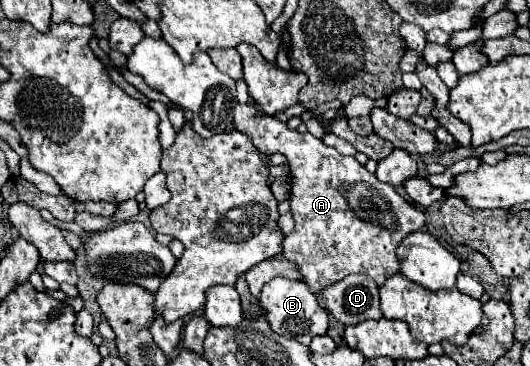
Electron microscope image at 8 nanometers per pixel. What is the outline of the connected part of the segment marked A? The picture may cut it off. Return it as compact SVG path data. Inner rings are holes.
M255 103L237 105L233 123L237 131L249 135L259 153L281 153L289 161L295 229L283 241L283 257L297 265L311 293L321 293L353 273L365 273L377 285L399 273L395 253L399 241L425 227L425 213L419 207L403 199L393 185L377 181L354 157L337 153L311 133L291 131Z

